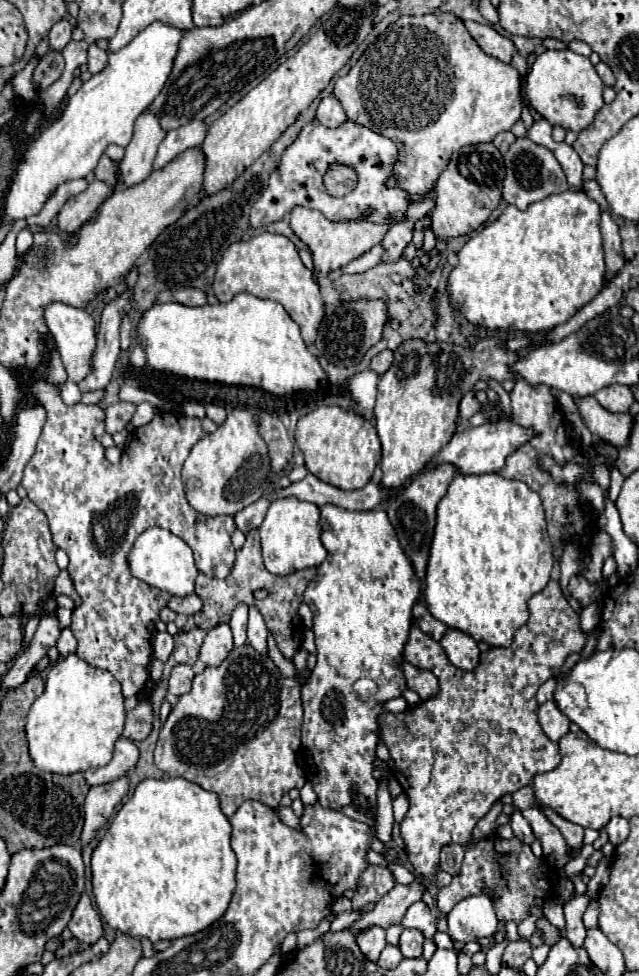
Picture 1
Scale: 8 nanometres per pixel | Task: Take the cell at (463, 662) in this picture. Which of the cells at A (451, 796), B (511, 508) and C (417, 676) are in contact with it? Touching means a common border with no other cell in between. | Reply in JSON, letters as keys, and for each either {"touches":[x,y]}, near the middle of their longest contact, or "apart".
{"A":{"touches":[453,664]},"B":{"touches":[464,632]},"C":"apart"}

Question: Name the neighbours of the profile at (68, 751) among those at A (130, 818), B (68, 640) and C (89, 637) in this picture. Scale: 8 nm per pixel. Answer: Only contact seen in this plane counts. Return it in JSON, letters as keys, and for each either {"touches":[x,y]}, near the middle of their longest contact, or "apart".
{"A":"apart","B":{"touches":[67,655]},"C":{"touches":[103,669]}}

